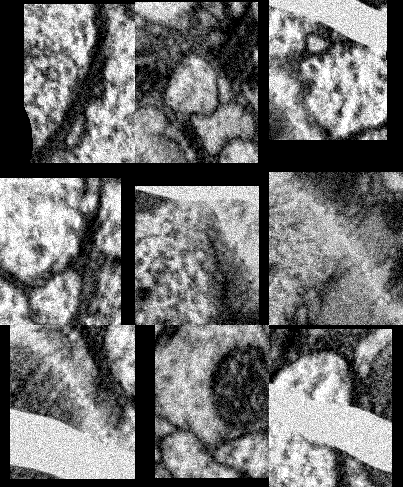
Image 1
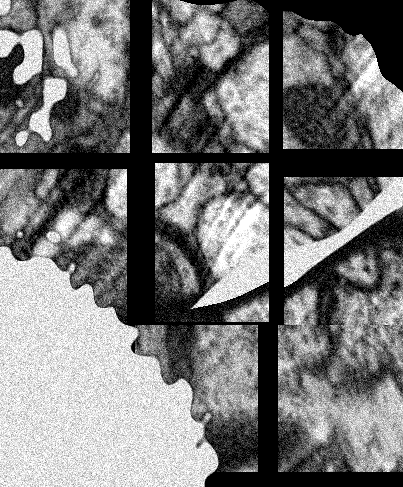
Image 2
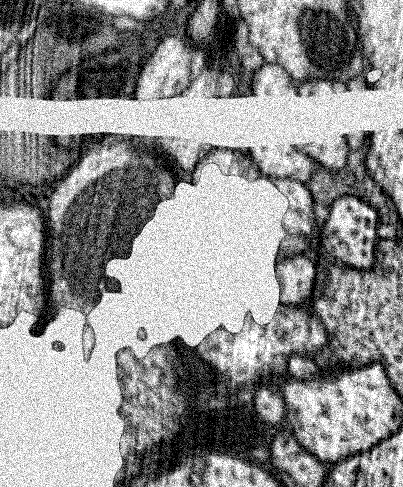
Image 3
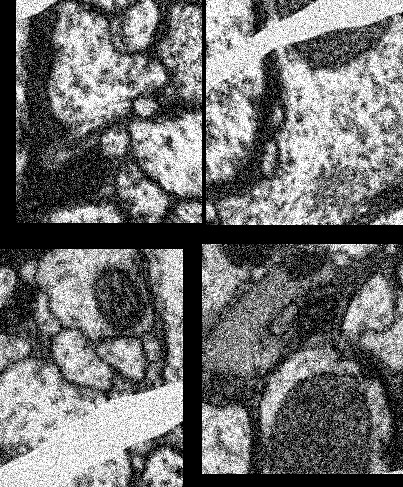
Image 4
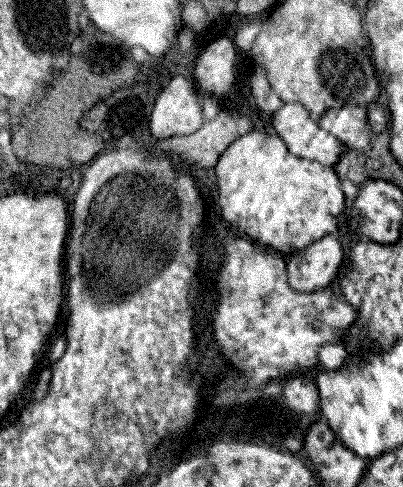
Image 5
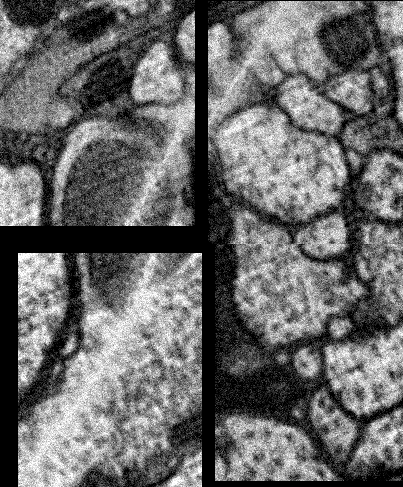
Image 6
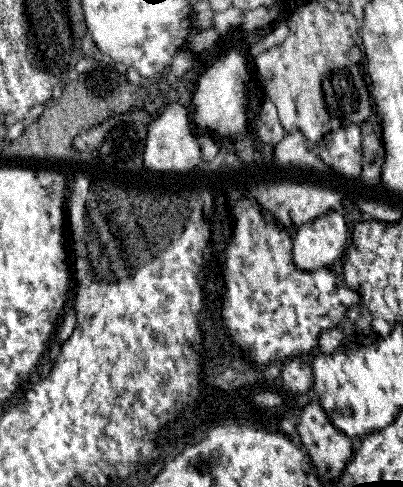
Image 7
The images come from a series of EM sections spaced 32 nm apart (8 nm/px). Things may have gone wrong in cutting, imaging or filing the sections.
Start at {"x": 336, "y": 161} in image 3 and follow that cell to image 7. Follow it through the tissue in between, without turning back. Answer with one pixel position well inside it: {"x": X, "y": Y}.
{"x": 343, "y": 150}

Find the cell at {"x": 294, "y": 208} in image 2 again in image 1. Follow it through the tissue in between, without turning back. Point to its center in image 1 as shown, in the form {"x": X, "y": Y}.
{"x": 184, "y": 457}

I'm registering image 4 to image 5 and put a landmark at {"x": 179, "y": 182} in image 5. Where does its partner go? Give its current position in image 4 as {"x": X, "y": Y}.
{"x": 367, "y": 388}

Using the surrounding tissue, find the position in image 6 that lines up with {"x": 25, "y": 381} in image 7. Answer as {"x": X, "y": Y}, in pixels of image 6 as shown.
{"x": 30, "y": 393}

